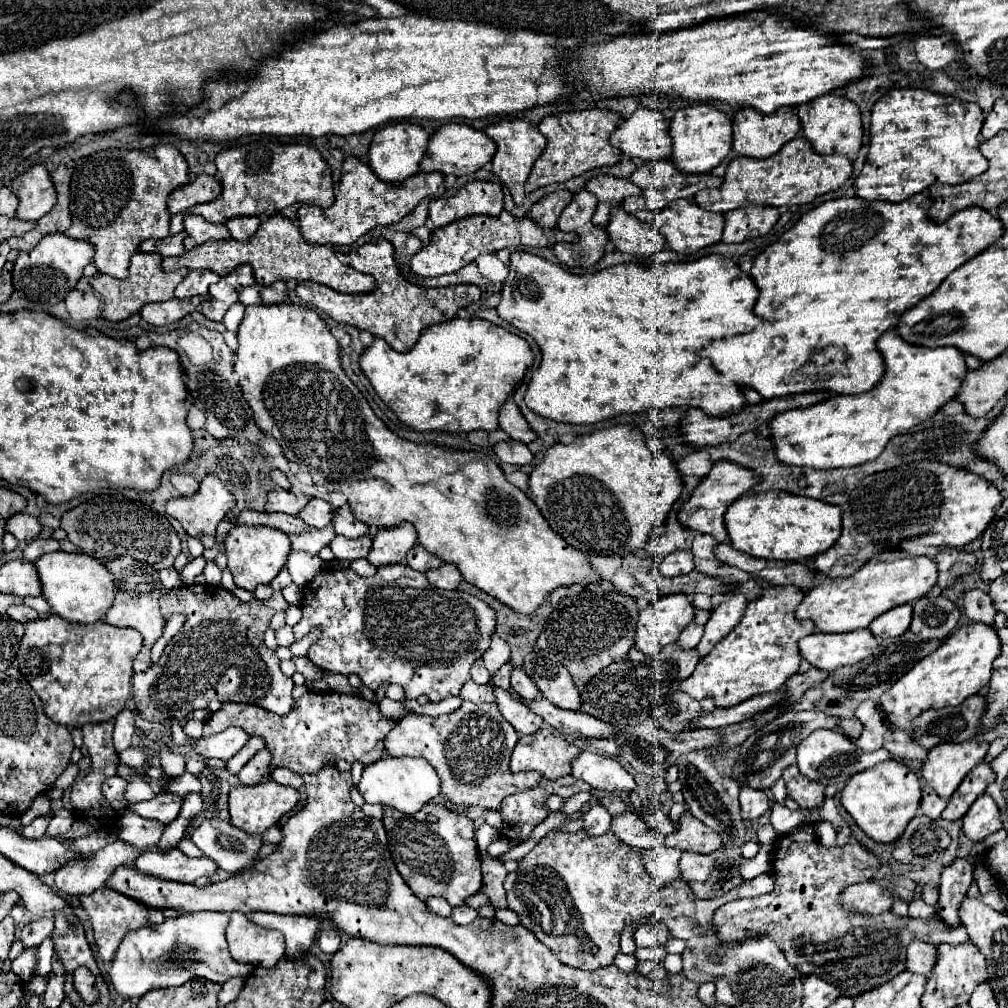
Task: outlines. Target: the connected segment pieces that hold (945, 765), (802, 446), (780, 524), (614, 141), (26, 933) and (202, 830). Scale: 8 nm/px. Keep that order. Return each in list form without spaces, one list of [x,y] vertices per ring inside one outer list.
[[[971,739],[967,743],[941,743],[929,749],[921,765],[925,785],[935,789],[941,799],[949,799],[963,777],[985,759],[989,741]]]
[[[887,331],[877,339],[877,349],[885,361],[885,375],[871,391],[859,395],[833,395],[819,405],[791,409],[771,419],[771,439],[781,463],[835,469],[873,461],[895,433],[903,433],[903,429],[927,421],[927,417],[933,417],[951,401],[967,375],[965,357],[959,349],[907,345],[893,331]]]
[[[769,489],[741,495],[725,513],[725,527],[735,549],[759,559],[803,561],[827,551],[841,535],[841,509],[817,499]]]
[[[639,107],[611,133],[611,145],[643,161],[671,157],[669,125],[659,111]]]
[[[43,917],[25,925],[25,929],[21,931],[21,941],[25,941],[25,949],[41,945],[41,941],[51,935],[51,929],[53,929],[53,919],[49,917]]]
[[[203,819],[195,829],[193,829],[193,843],[217,865],[229,873],[239,873],[247,869],[247,865],[255,859],[259,859],[259,849],[263,847],[261,835],[247,835],[245,831],[233,827],[231,823],[225,823],[221,819]]]

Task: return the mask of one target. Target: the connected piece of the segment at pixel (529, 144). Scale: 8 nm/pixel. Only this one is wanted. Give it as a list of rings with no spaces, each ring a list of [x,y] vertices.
[[[503,119],[495,125],[489,125],[485,129],[485,133],[497,143],[497,153],[491,161],[495,175],[499,175],[499,179],[509,187],[515,205],[523,205],[523,199],[525,199],[523,185],[533,169],[533,163],[539,159],[539,155],[543,153],[543,149],[547,145],[545,135],[533,123],[529,123],[525,119]]]

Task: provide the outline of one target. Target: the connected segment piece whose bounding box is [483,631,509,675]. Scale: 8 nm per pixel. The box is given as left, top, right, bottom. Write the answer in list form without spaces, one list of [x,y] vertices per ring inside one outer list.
[[[493,631],[491,645],[489,645],[487,653],[483,653],[483,661],[485,661],[485,667],[489,669],[491,675],[493,675],[503,663],[509,661],[509,645],[507,645],[507,641],[501,639],[495,631]]]

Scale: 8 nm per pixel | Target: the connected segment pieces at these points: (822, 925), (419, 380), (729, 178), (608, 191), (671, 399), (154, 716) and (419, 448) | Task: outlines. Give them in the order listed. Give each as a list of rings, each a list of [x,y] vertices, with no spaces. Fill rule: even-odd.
[[[803,821],[795,829],[791,829],[785,835],[779,835],[779,839],[773,841],[771,871],[775,875],[775,889],[761,897],[737,899],[737,901],[731,901],[719,907],[713,923],[721,939],[725,939],[727,943],[729,941],[739,943],[747,933],[765,933],[779,945],[779,949],[783,951],[783,955],[795,969],[799,969],[803,975],[821,977],[823,981],[835,985],[841,991],[841,995],[847,995],[847,997],[857,997],[859,993],[875,989],[891,981],[901,971],[905,971],[905,953],[907,953],[907,947],[915,939],[933,943],[933,945],[939,945],[939,943],[957,945],[957,943],[969,941],[967,931],[963,927],[947,929],[945,925],[939,925],[939,919],[935,915],[931,921],[919,921],[911,917],[897,917],[893,911],[869,917],[857,911],[843,909],[839,895],[847,887],[847,883],[859,883],[863,879],[871,879],[875,871],[881,867],[881,863],[853,835],[843,847],[821,845],[815,837],[815,825],[817,821]]]
[[[451,319],[445,323],[431,325],[423,329],[419,341],[407,353],[397,353],[383,339],[373,339],[369,347],[359,357],[359,367],[363,375],[371,381],[379,399],[399,417],[401,423],[415,431],[495,431],[499,427],[497,415],[499,405],[513,393],[517,383],[523,379],[525,371],[533,365],[533,351],[529,343],[483,319]]]
[[[795,137],[777,155],[769,159],[749,159],[735,155],[723,177],[723,185],[717,189],[701,189],[695,195],[695,203],[707,211],[727,213],[743,205],[771,205],[791,207],[811,203],[815,197],[839,189],[853,173],[853,163],[845,155],[819,155],[813,151],[805,137]]]
[[[599,175],[593,177],[587,185],[587,191],[591,191],[597,197],[597,211],[593,215],[593,223],[599,227],[605,227],[609,223],[609,211],[629,195],[639,195],[639,187],[635,187],[629,179],[619,179],[611,175]]]
[[[515,251],[509,255],[509,275],[507,275],[503,289],[501,289],[501,303],[497,305],[497,313],[501,319],[509,321],[519,331],[525,331],[527,335],[531,335],[541,349],[541,363],[539,363],[537,371],[533,373],[533,377],[527,385],[527,393],[525,393],[525,405],[541,417],[547,417],[547,419],[553,419],[559,423],[589,425],[589,423],[605,421],[609,417],[617,417],[617,415],[625,413],[639,413],[647,411],[647,409],[659,409],[659,407],[697,407],[711,417],[723,417],[731,411],[743,409],[745,397],[743,397],[741,389],[735,383],[727,381],[721,373],[717,373],[713,369],[711,361],[703,359],[699,355],[699,351],[707,341],[731,337],[735,333],[745,333],[745,331],[751,331],[753,327],[757,327],[759,319],[753,315],[753,305],[757,301],[757,295],[759,295],[759,291],[753,285],[753,279],[747,273],[743,273],[731,259],[721,257],[721,255],[707,255],[707,257],[701,257],[697,261],[667,263],[667,265],[655,265],[655,267],[621,263],[621,265],[613,265],[613,267],[607,267],[607,269],[597,271],[597,273],[573,275],[573,273],[565,271],[563,267],[549,263],[533,253]]]
[[[213,585],[177,587],[161,595],[161,613],[169,619],[173,613],[187,615],[185,627],[165,647],[159,663],[145,673],[133,675],[133,701],[139,717],[151,723],[163,723],[171,713],[191,713],[205,709],[209,701],[249,703],[271,713],[285,715],[293,707],[293,681],[279,669],[275,651],[263,645],[263,633],[271,615],[289,607],[281,593],[269,601],[239,601],[233,593]]]
[[[281,303],[281,305],[255,305],[255,307],[247,307],[245,309],[245,317],[239,325],[237,331],[237,339],[239,339],[239,349],[237,349],[237,357],[235,357],[235,373],[239,375],[239,385],[243,391],[243,397],[247,399],[255,423],[261,431],[271,433],[283,447],[283,453],[289,461],[297,461],[301,465],[303,471],[315,475],[315,485],[323,485],[327,491],[339,491],[347,497],[351,511],[355,515],[355,519],[367,523],[367,525],[375,525],[381,529],[389,529],[389,527],[397,527],[401,523],[411,523],[417,529],[419,535],[419,543],[433,555],[441,557],[445,563],[453,563],[459,567],[463,579],[471,585],[475,585],[477,589],[485,591],[487,595],[495,597],[497,601],[509,605],[511,609],[515,609],[517,613],[529,615],[533,613],[551,591],[559,589],[559,587],[569,587],[569,585],[597,585],[601,583],[601,577],[591,569],[589,557],[583,551],[573,549],[571,545],[567,545],[545,521],[545,517],[539,513],[539,509],[533,505],[533,501],[519,491],[515,485],[511,485],[505,479],[505,473],[499,469],[499,465],[487,457],[485,453],[477,453],[477,451],[453,451],[447,447],[435,447],[435,445],[417,445],[411,441],[405,441],[401,437],[397,437],[393,431],[389,431],[383,421],[371,411],[369,403],[363,399],[363,395],[359,393],[359,389],[349,381],[349,377],[345,375],[345,371],[341,369],[341,361],[339,361],[339,343],[335,341],[335,337],[331,335],[331,331],[327,329],[327,325],[323,323],[323,319],[309,307],[301,307],[301,305],[289,305],[289,303]],[[291,421],[291,427],[287,427],[285,423]]]

